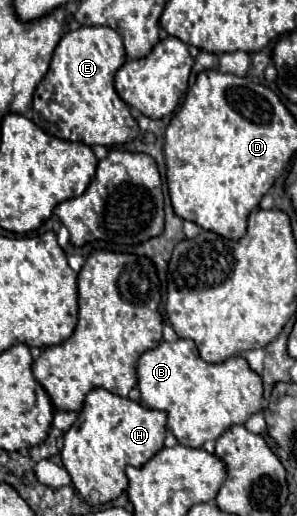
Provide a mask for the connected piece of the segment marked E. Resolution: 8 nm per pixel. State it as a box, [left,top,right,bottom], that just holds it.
[31,25,139,147]

